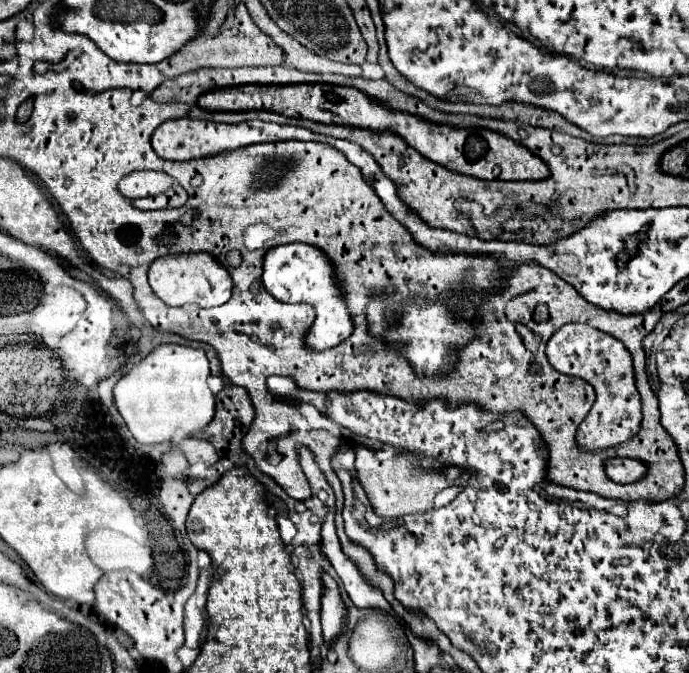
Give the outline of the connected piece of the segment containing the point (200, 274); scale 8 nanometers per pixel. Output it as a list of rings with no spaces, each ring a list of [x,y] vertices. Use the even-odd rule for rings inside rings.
[[[190,253],[190,267],[154,267],[150,265],[148,283],[152,291],[170,307],[182,307],[186,303],[196,303],[200,307],[216,307],[216,305],[224,305],[232,295],[230,273],[212,255],[210,255],[210,267],[200,267],[198,261],[194,259],[194,253]]]

